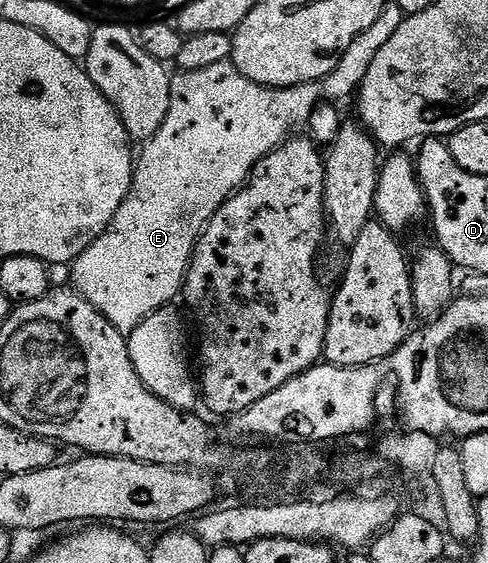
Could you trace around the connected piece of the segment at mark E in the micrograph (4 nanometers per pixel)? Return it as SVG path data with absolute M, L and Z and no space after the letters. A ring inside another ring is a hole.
M348 53L339 56L339 63L333 69L333 73L326 79L319 80L318 83L302 83L299 87L285 87L282 89L270 89L257 86L253 82L249 82L232 63L218 63L211 66L209 70L197 71L194 73L182 74L176 78L171 84L171 104L169 105L169 113L165 117L165 121L161 125L161 129L148 140L143 152L138 152L137 162L135 165L135 175L131 179L131 188L125 197L125 201L121 205L121 209L117 209L117 213L113 217L113 221L107 227L107 231L100 239L95 239L93 245L89 249L85 249L85 253L81 253L81 257L76 259L70 268L71 279L74 290L82 295L87 302L91 303L100 313L111 322L112 326L118 331L130 333L137 329L145 320L161 310L162 307L174 304L180 298L183 283L187 279L187 267L191 264L191 255L195 252L195 247L199 244L200 237L203 236L203 230L207 228L211 218L219 212L221 205L227 202L236 191L240 190L251 177L251 172L255 166L269 153L276 151L278 147L282 147L287 142L289 136L298 127L306 128L311 121L311 115L316 107L320 106L324 101L339 101L335 99L347 99L358 92L360 85L365 81L365 73L369 73L369 65L373 65L373 54L365 53L365 55L355 55L356 53Z

